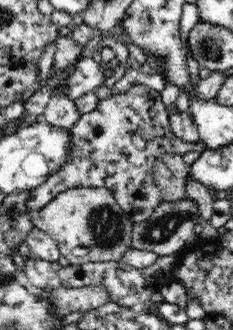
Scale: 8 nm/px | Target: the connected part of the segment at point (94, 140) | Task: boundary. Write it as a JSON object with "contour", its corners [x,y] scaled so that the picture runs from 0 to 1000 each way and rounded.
{"contour":[[[614,255],[567,258],[528,285],[489,285],[459,300],[429,300],[421,324],[348,358],[300,388],[309,406],[309,476],[258,509],[253,518],[206,533],[206,542],[124,579],[124,600],[107,612],[107,639],[124,655],[150,655],[197,618],[253,585],[313,567],[433,567],[468,573],[494,597],[502,618],[554,652],[575,655],[575,673],[627,670],[661,630],[695,609],[691,579],[657,545],[657,497],[691,467],[738,461],[742,467],[794,467],[794,461],[854,461],[863,467],[893,448],[867,418],[828,430],[803,430],[764,412],[725,379],[725,342],[717,321],[695,306],[687,279],[644,276]]]}

